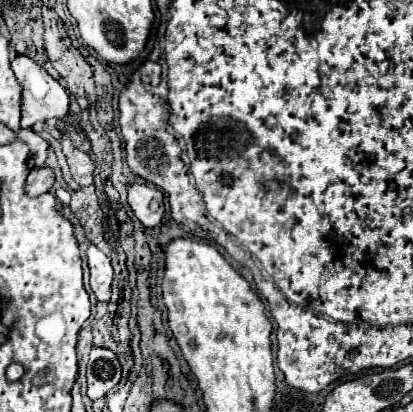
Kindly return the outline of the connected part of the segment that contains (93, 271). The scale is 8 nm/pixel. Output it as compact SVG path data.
M90 244L90 248L86 250L86 256L88 256L88 266L90 266L90 288L94 290L98 300L108 302L110 282L112 282L110 258L96 244Z

